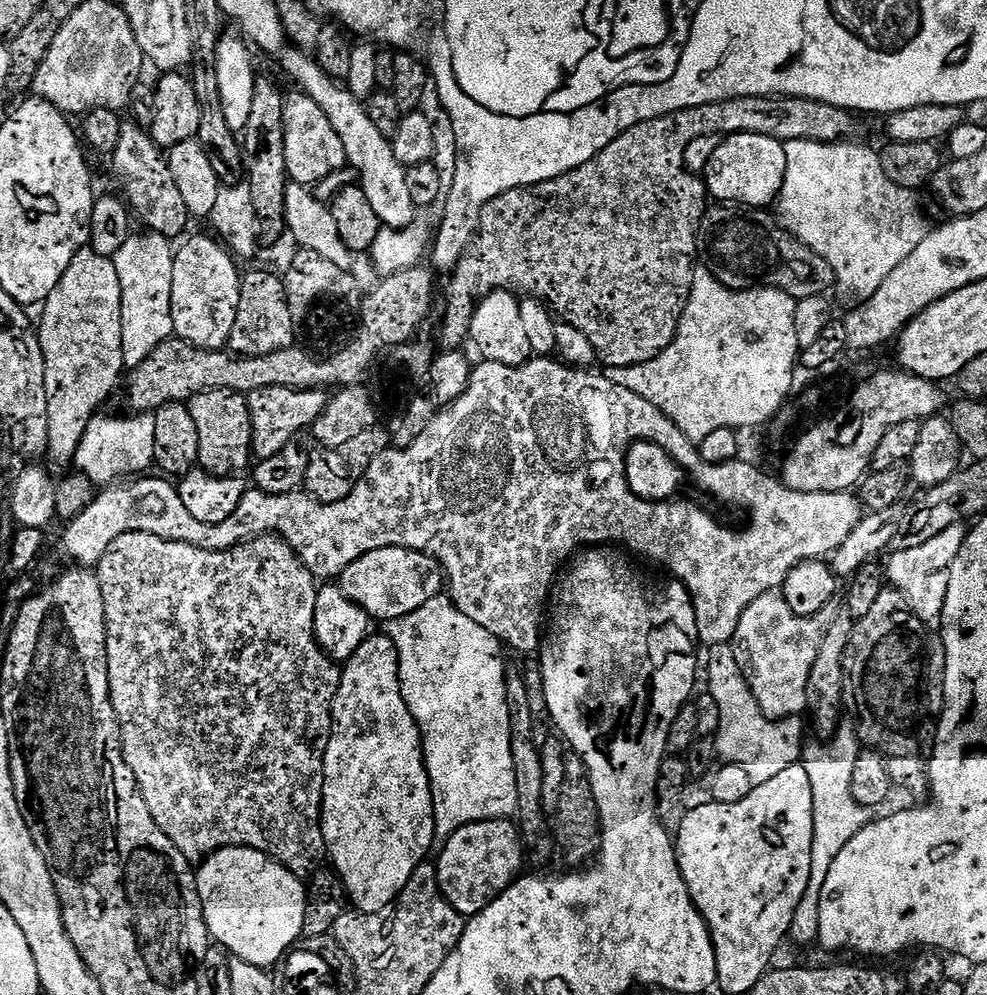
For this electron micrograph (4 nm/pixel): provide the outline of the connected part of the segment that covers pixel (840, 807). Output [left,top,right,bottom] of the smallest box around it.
[787,726,869,948]

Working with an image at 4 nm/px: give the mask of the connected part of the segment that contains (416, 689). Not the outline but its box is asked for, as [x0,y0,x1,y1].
[386,595,518,850]

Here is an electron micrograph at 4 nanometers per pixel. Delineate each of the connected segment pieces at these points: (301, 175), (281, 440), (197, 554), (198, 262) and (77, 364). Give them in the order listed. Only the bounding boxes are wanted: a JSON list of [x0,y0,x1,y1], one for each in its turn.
[[284,94,345,186],[247,388,330,461],[94,533,341,878],[172,236,242,352],[38,246,125,465]]

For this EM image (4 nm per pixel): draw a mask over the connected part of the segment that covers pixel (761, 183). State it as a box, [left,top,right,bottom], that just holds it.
[702,132,786,210]

